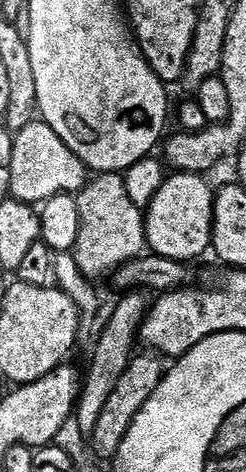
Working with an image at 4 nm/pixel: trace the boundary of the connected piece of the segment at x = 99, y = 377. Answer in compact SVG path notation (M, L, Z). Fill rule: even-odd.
M124 294L120 301L116 304L116 309L112 312L112 317L108 320L108 325L100 332L100 337L96 340L96 349L92 352L92 361L88 364L88 376L86 372L86 379L82 384L82 391L78 397L78 407L74 412L74 419L80 424L81 433L92 434L95 433L96 423L98 418L102 414L104 409L104 404L107 403L110 398L112 391L116 388L116 382L122 376L126 369L128 369L128 364L131 362L134 349L132 349L132 342L136 340L138 329L140 324L143 323L143 318L146 314L146 300L140 296L132 296L136 294Z

